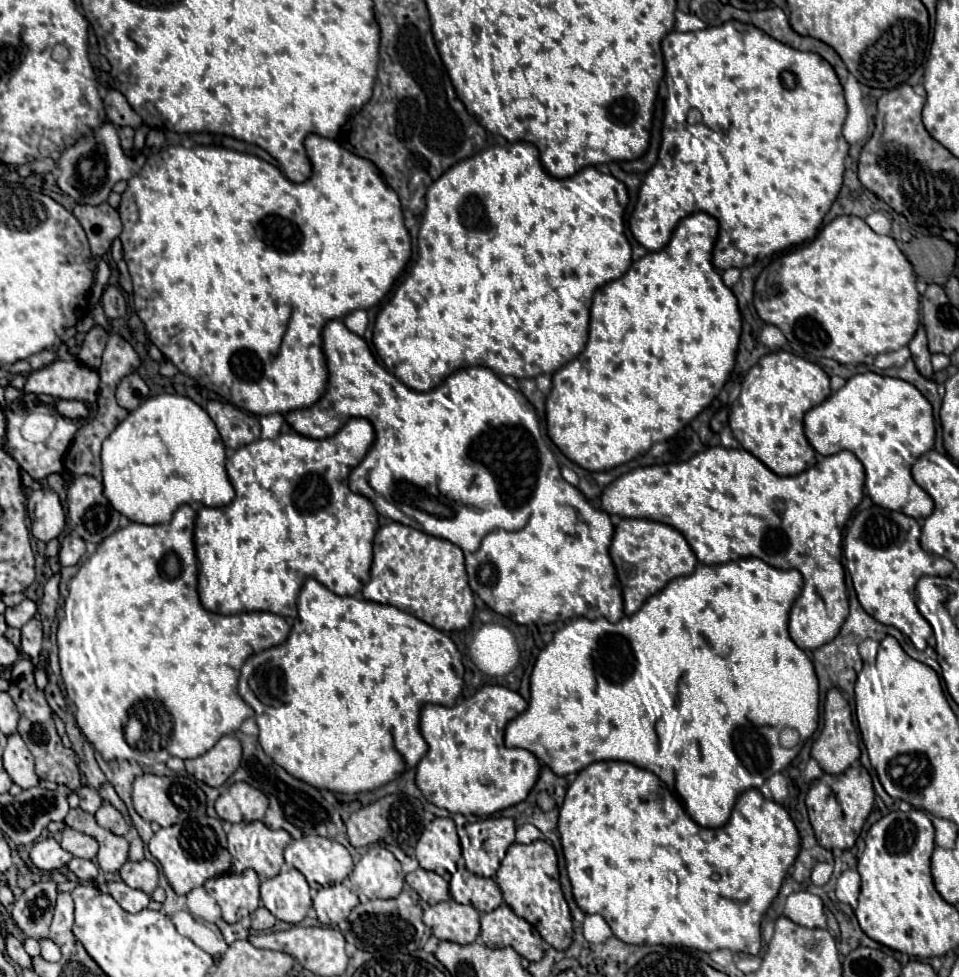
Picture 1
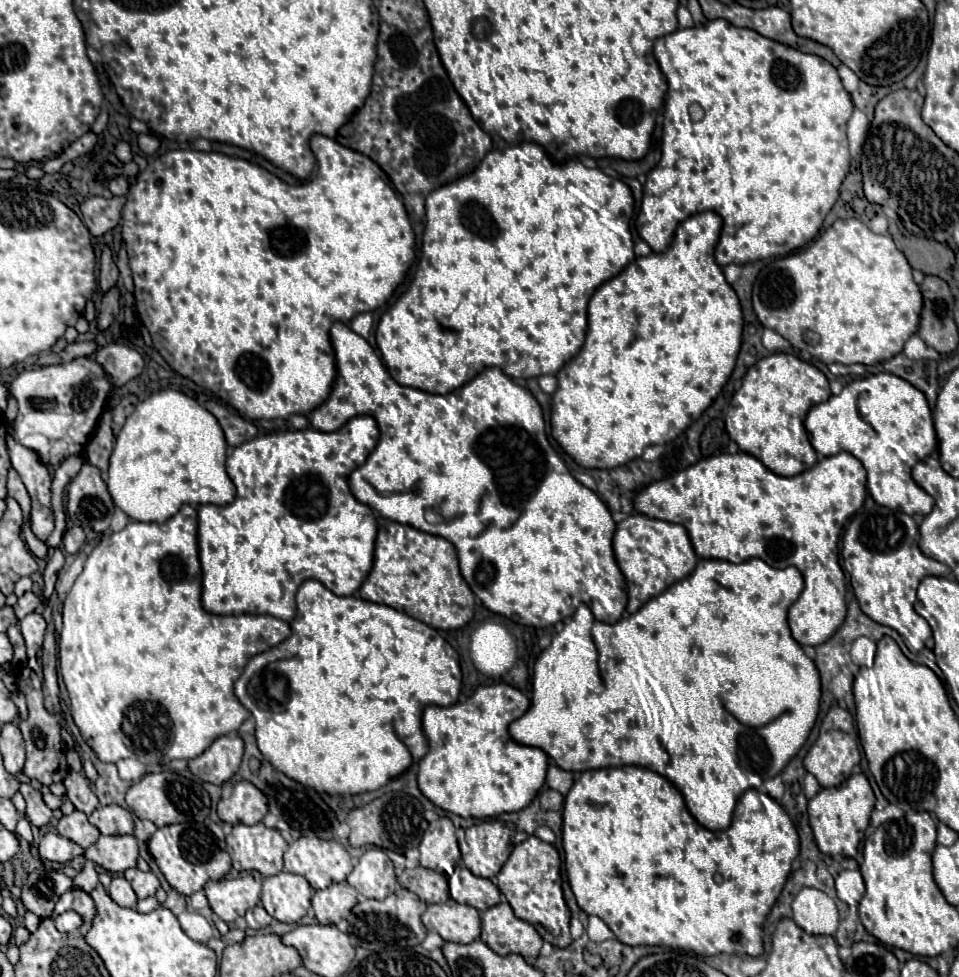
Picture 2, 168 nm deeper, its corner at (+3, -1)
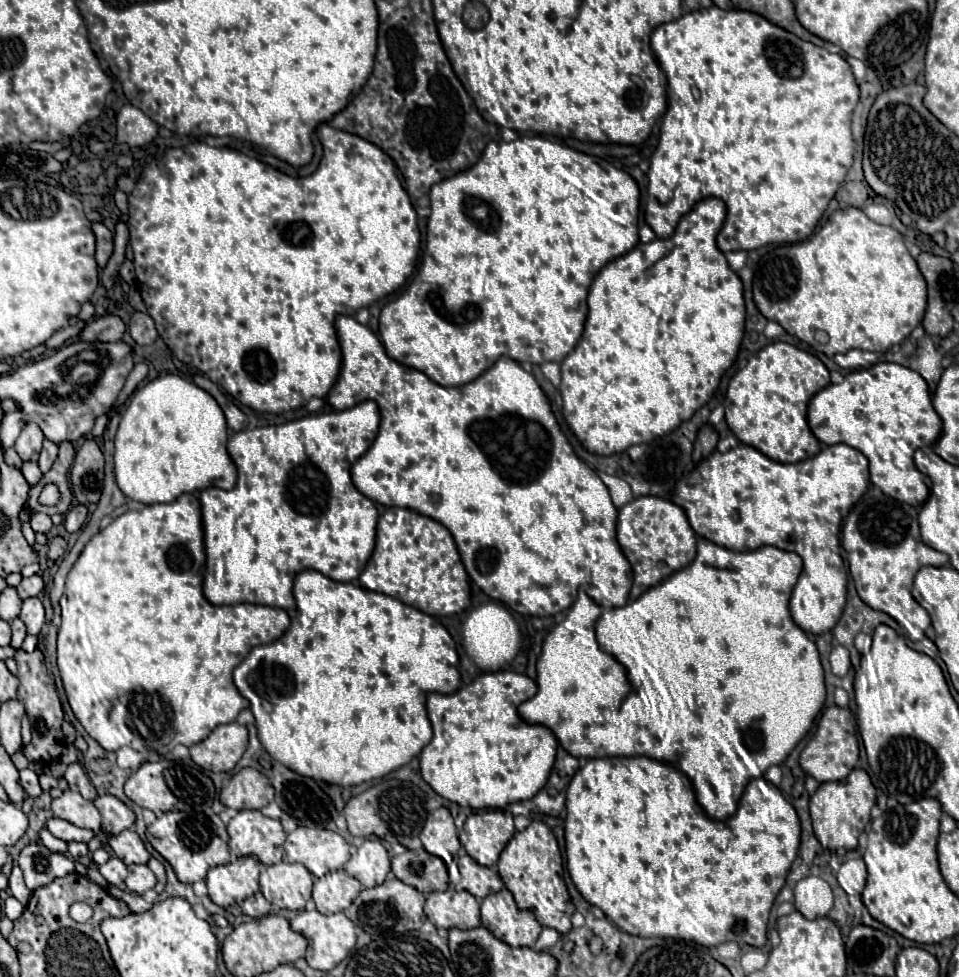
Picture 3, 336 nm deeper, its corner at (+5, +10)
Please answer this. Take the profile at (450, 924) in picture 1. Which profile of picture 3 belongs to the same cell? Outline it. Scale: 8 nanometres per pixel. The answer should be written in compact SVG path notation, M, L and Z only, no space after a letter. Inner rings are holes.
M434 891L428 895L424 913L436 929L474 929L480 925L480 903L468 891Z

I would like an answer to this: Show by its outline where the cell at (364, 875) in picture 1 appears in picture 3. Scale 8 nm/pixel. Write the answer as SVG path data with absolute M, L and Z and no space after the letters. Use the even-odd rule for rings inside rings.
M366 839L344 869L364 887L376 887L386 879L395 877L391 870L390 855L378 839Z

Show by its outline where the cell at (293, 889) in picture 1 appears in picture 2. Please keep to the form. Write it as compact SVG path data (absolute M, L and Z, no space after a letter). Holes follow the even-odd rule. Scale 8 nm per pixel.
M280 872L262 882L262 904L280 922L300 922L310 908L310 898L312 888L304 876Z

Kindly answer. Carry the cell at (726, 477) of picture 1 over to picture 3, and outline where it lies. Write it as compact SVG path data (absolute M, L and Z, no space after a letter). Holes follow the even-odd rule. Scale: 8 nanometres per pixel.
M844 443L824 447L824 449L822 449L818 455L814 455L812 459L806 459L806 461L800 461L800 463L794 463L794 465L784 465L784 463L772 461L772 459L768 459L764 453L760 453L758 449L754 449L754 447L750 447L750 445L738 445L738 447L734 447L734 449L726 451L726 453L714 451L710 457L706 457L704 461L700 461L700 465L698 465L694 471L690 471L688 475L682 475L682 477L678 479L678 483L674 485L672 493L670 493L670 501L676 503L678 507L682 507L682 509L686 511L688 521L690 521L690 525L692 525L692 529L694 529L694 533L696 533L698 537L704 537L704 539L708 539L708 541L712 541L712 543L716 543L716 545L720 545L720 547L726 547L726 549L732 549L732 551L744 551L744 547L746 547L746 549L758 549L758 547L762 547L762 545L774 545L774 547L778 547L778 549L798 553L802 561L804 561L804 569L802 569L796 587L794 587L794 591L792 591L790 613L792 613L794 623L796 623L802 631L820 635L820 633L830 631L830 629L836 625L836 621L840 619L842 609L844 609L846 604L848 572L847 569L844 569L844 561L842 561L842 557L840 557L840 537L838 537L838 535L840 535L840 525L842 525L842 521L844 521L844 515L848 515L850 507L852 507L852 505L862 497L862 493L868 489L868 481L870 481L870 475L868 475L868 459L866 459L858 449L854 449L854 447L850 447L850 445L844 445Z

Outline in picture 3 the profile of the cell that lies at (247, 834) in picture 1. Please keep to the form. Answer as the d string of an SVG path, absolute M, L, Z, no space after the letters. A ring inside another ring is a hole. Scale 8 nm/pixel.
M238 811L228 823L230 855L252 855L264 865L280 863L284 857L286 833L278 819L270 819L260 811Z

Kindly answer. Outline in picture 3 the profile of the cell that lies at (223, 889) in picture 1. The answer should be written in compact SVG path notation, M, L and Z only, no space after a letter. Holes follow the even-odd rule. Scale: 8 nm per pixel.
M242 857L226 865L214 867L206 875L208 895L220 907L240 905L246 897L258 893L260 863L254 857Z

